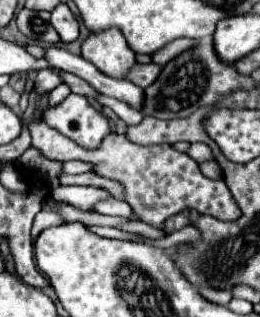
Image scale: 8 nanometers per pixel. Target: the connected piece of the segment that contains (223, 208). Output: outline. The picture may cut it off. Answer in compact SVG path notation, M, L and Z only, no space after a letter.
M33 121L29 125L33 147L37 147L45 157L57 161L81 159L95 163L95 173L117 179L125 185L125 201L133 207L135 215L155 227L161 227L163 221L183 209L195 209L201 215L213 215L217 219L229 221L239 217L239 207L235 205L229 187L225 181L213 181L205 177L195 159L187 153L179 153L173 145L135 145L127 141L125 135L107 135L99 149L87 151L75 145L71 139L61 135L57 129L45 125L43 121Z

